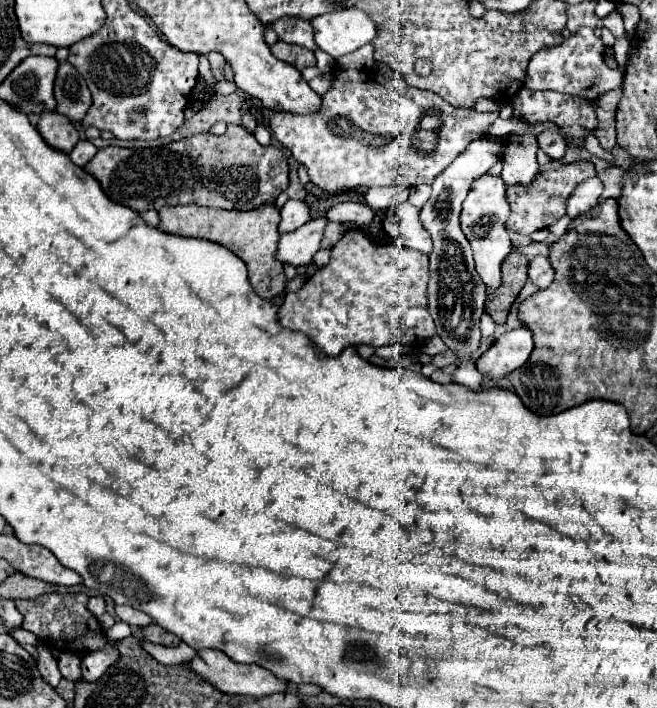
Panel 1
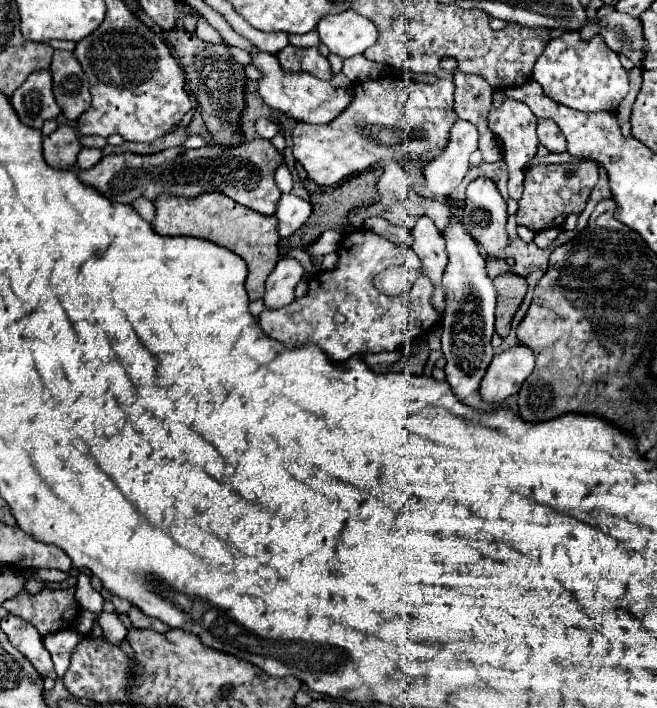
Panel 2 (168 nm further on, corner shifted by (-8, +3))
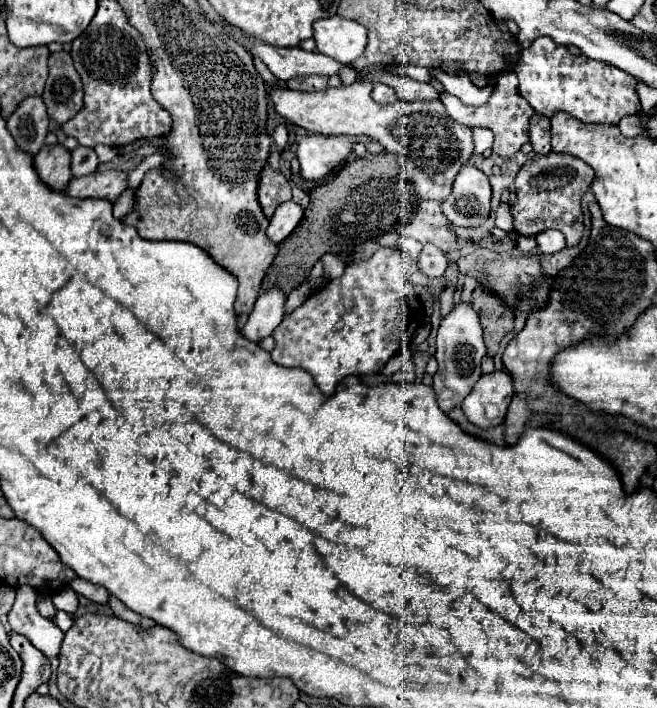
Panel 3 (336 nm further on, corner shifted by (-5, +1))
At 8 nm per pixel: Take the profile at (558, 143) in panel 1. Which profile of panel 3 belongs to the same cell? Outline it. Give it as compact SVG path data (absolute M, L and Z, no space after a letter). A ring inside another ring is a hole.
M534 114L530 118L530 144L536 154L550 152L550 120L548 118L540 118L540 114Z

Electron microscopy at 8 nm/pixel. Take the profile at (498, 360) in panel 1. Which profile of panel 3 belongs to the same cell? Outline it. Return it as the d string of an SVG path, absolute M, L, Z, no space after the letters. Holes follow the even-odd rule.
M506 370L484 374L462 402L462 410L474 426L492 430L494 426L502 424L512 396L512 378L508 378ZM490 406L496 410L488 410Z

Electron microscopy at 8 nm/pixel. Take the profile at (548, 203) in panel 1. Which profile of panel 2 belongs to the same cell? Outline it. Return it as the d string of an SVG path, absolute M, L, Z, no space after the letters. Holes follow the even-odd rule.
M569 162L569 164L537 164L531 166L525 172L525 188L523 196L519 198L519 210L517 210L517 224L529 226L533 232L541 232L547 228L563 226L569 214L581 212L585 208L585 202L597 184L599 172L597 164L587 162Z

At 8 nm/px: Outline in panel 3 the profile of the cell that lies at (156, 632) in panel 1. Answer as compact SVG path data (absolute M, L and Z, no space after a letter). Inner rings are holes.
M110 596L110 598L108 598L108 606L110 606L110 610L112 610L118 618L128 620L128 622L132 622L132 624L138 624L138 614L132 612L132 610L128 610L128 608L118 600L118 598Z

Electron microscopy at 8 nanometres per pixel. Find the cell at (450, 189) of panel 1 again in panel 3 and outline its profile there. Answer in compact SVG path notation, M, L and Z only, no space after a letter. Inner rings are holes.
M458 304L448 316L442 318L438 336L436 336L436 360L438 360L438 372L434 374L434 392L438 406L444 414L448 414L452 408L460 406L462 400L470 394L472 386L482 376L480 362L486 354L486 346L482 340L480 330L480 318L476 318L476 310L472 310L470 304Z

